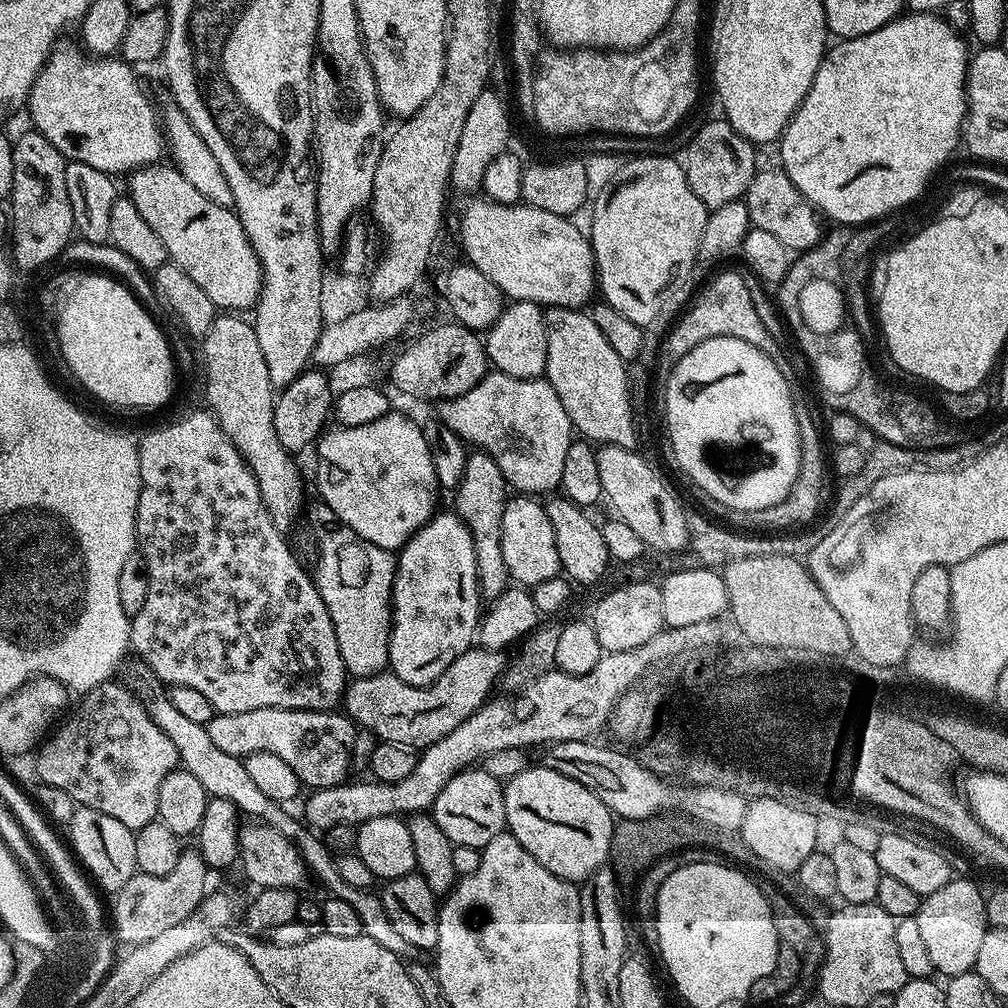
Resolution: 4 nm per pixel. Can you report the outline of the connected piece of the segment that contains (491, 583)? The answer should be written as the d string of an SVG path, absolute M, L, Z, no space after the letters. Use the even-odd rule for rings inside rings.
M469 451L462 478L454 489L454 495L454 511L470 530L470 538L474 542L480 595L485 601L494 601L510 586L506 558L502 558L502 510L508 501L510 489L504 482L502 470L498 470L498 462L494 462L494 458L490 458L490 454L485 452Z

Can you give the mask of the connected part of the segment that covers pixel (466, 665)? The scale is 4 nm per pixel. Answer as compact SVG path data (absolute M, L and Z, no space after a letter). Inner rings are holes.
M473 646L467 648L434 682L426 686L410 686L410 682L402 682L391 670L385 670L373 676L357 676L345 687L342 701L343 711L353 724L367 732L375 734L377 741L385 744L403 744L405 748L423 750L428 745L438 742L438 738L446 738L454 726L462 726L470 714L474 714L493 695L492 687L503 677L510 660L503 651L495 648Z

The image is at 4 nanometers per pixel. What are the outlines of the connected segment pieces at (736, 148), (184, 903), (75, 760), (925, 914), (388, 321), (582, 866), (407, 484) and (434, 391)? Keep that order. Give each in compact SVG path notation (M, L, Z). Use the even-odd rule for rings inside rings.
M723 118L704 124L692 136L692 141L684 148L682 163L684 173L690 182L690 190L698 194L705 208L711 210L726 206L726 202L743 200L748 187L758 171L757 149L742 134L735 132Z
M181 851L178 862L174 862L174 870L165 876L146 876L137 874L115 893L116 905L110 908L110 916L114 921L114 932L128 946L150 942L152 938L165 932L170 926L189 919L192 912L204 900L208 887L210 869L200 857L199 851Z
M116 683L100 684L83 693L81 700L84 701L77 706L76 713L39 745L35 753L36 772L40 775L40 784L66 790L73 805L110 814L110 818L118 818L122 826L139 830L157 819L158 789L162 786L162 778L176 769L180 758L173 742L151 720L145 701L136 692L134 694Z
M952 879L949 884L942 886L942 890L934 890L934 894L923 897L920 911L916 913L916 921L922 933L922 942L930 953L930 962L937 973L941 972L944 978L957 976L963 972L975 969L978 949L982 947L982 938L988 931L988 920L984 916L984 902L986 896L972 880Z
M405 294L390 301L369 304L345 320L326 324L315 344L311 361L317 367L330 370L333 366L363 357L368 350L400 337L422 312L421 304L412 298L414 297Z
M529 766L504 784L506 828L550 874L583 882L605 867L612 850L614 816L580 782L545 766Z
M390 410L374 422L349 428L332 426L332 429L329 427L320 433L315 448L319 499L343 527L354 530L354 534L366 542L379 548L399 550L428 519L436 515L436 492L441 491L441 486L434 474L434 461L430 458L430 446L426 446L424 429L410 417Z
M449 322L422 333L393 358L392 384L398 391L416 400L443 402L474 390L474 386L478 386L489 371L483 339L473 329Z

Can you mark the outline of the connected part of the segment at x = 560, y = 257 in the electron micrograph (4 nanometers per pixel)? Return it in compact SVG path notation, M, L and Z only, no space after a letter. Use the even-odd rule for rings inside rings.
M487 198L469 200L472 201L460 212L463 259L482 270L482 274L486 274L486 278L490 278L490 282L494 282L494 286L498 286L509 301L525 300L548 308L583 309L593 299L592 292L594 296L598 285L592 241L572 225L573 221L569 217L550 214L550 210L538 210L523 202L499 204L497 200Z

